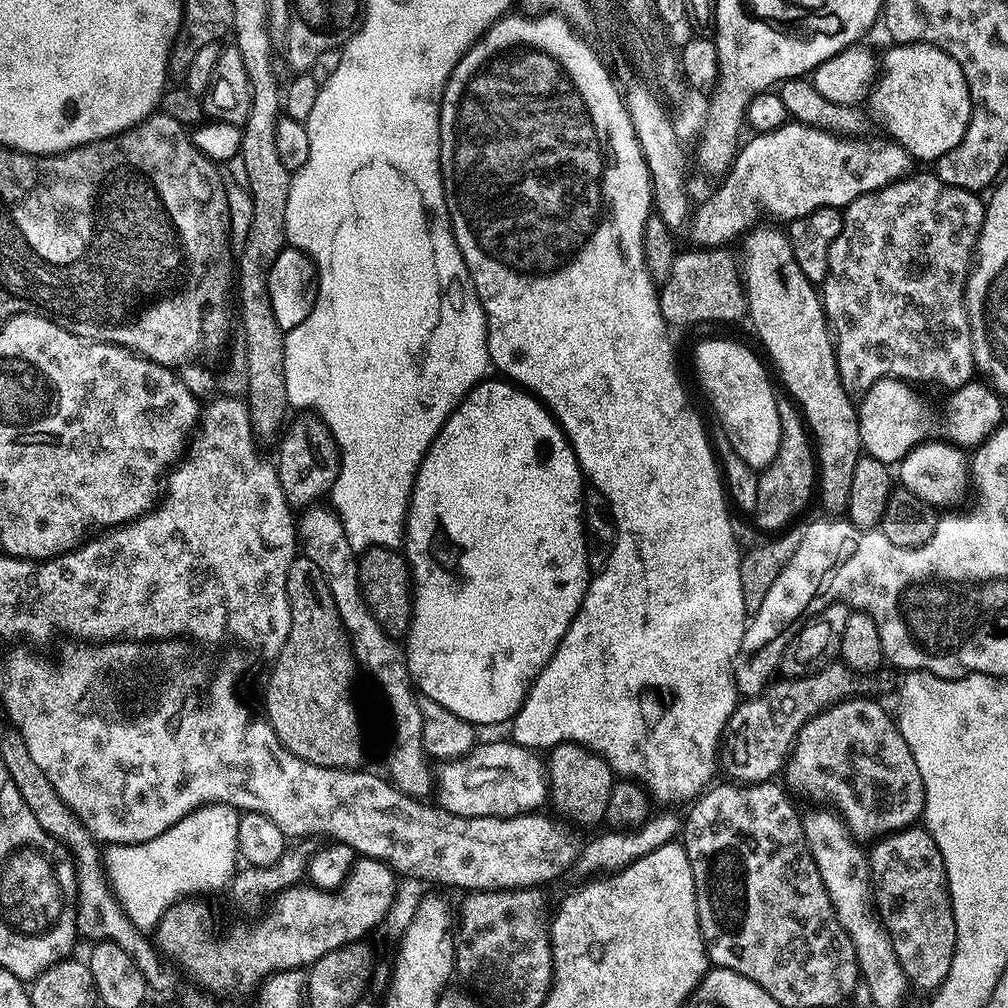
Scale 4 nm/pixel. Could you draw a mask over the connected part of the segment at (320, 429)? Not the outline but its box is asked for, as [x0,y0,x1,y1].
[274,414,340,506]

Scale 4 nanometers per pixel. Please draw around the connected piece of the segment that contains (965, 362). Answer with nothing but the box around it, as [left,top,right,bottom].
[822,171,984,398]

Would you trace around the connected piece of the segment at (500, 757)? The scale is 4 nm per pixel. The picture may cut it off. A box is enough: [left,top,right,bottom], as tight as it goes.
[439,739,549,816]

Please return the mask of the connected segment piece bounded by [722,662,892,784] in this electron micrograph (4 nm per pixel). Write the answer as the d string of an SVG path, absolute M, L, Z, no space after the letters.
M833 662L817 668L815 672L809 672L807 676L777 679L769 683L759 696L737 703L730 714L728 725L724 727L722 743L730 748L730 760L736 760L734 770L742 768L744 764L742 782L762 784L771 781L775 777L772 775L775 772L777 775L783 769L796 736L807 720L843 700L871 697L876 684L880 688L891 686L890 677L879 676L854 672L842 662Z

